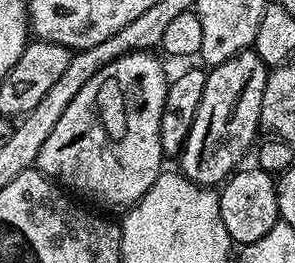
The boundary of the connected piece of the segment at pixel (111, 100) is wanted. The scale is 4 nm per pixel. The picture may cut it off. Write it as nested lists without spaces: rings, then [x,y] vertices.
[[[135,51],[98,69],[98,73],[94,73],[94,77],[90,77],[90,81],[78,89],[74,101],[66,105],[66,113],[58,117],[58,125],[54,125],[46,145],[42,145],[38,153],[35,170],[57,184],[69,183],[92,203],[121,209],[134,206],[144,196],[146,189],[154,185],[162,170],[160,159],[165,158],[160,144],[160,122],[170,79],[164,76],[164,67],[154,56],[146,51]]]

